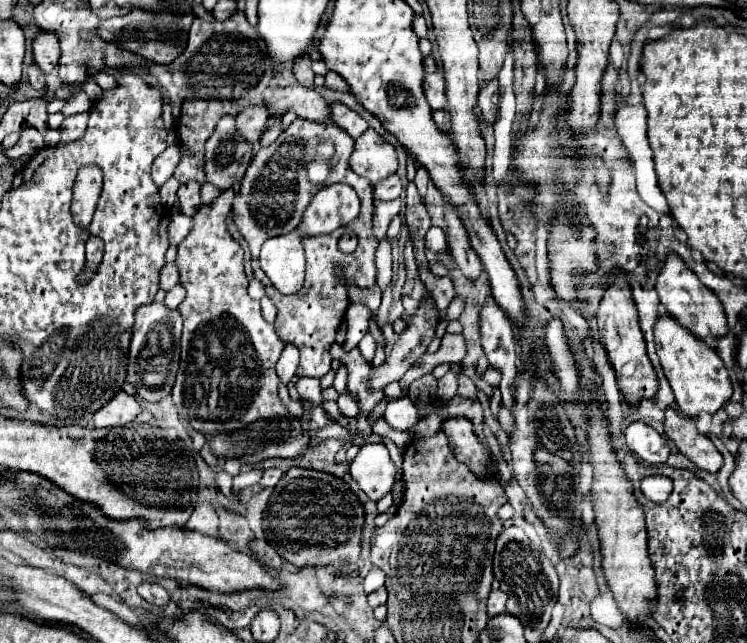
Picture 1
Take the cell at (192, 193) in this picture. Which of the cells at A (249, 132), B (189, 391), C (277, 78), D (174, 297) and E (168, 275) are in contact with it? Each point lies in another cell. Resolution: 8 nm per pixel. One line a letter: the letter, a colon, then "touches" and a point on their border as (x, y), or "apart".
A: apart
B: touches (197, 211)
C: touches (190, 180)
D: apart
E: apart

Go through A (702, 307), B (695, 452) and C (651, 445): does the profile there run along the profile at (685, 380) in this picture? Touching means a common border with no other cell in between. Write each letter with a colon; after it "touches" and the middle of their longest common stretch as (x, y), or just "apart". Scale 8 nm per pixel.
A: touches (683, 326)
B: touches (685, 415)
C: apart

